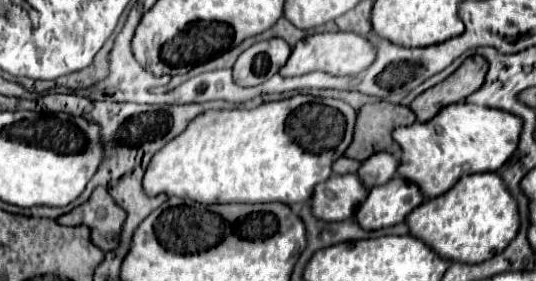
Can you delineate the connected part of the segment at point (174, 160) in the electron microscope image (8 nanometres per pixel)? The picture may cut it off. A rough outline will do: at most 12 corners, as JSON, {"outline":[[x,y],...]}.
{"outline":[[312,96],[206,110],[160,148],[148,196],[308,202],[334,152],[286,116]]}

